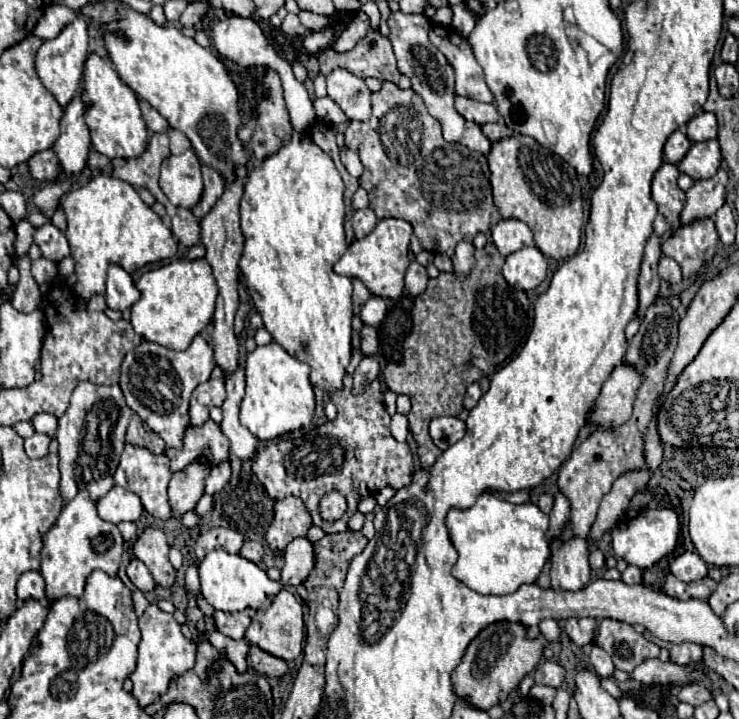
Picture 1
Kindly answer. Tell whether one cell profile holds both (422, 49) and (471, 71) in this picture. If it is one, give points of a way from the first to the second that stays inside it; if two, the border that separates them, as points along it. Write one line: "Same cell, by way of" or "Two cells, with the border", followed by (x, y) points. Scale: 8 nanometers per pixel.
Two cells, with the border (434, 22), (429, 33), (429, 39), (445, 55), (447, 61), (454, 69), (456, 96)

